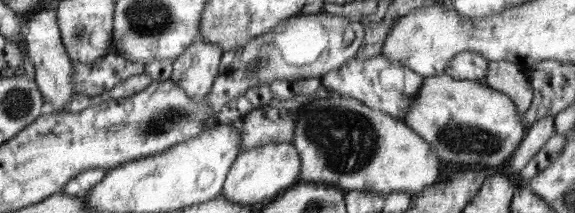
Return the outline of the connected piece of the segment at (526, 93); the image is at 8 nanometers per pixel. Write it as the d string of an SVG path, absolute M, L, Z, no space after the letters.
M489 61L491 66L488 67L487 74L483 82L492 89L504 92L515 100L516 108L520 115L520 119L527 115L534 102L534 88L530 82L530 78L524 73L523 67L509 61Z

